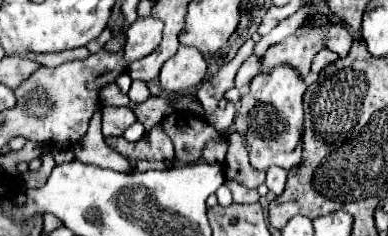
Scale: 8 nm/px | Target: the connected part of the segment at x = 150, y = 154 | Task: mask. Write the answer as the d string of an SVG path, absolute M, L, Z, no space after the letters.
M153 126L141 140L137 142L129 142L125 138L107 138L107 144L119 152L129 164L131 168L137 166L139 160L175 160L175 150L173 144L169 140L169 136L157 126Z

